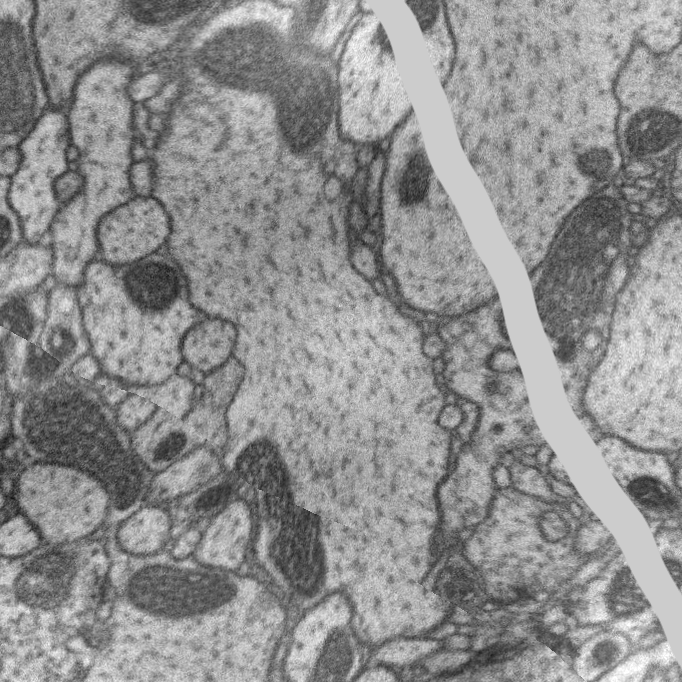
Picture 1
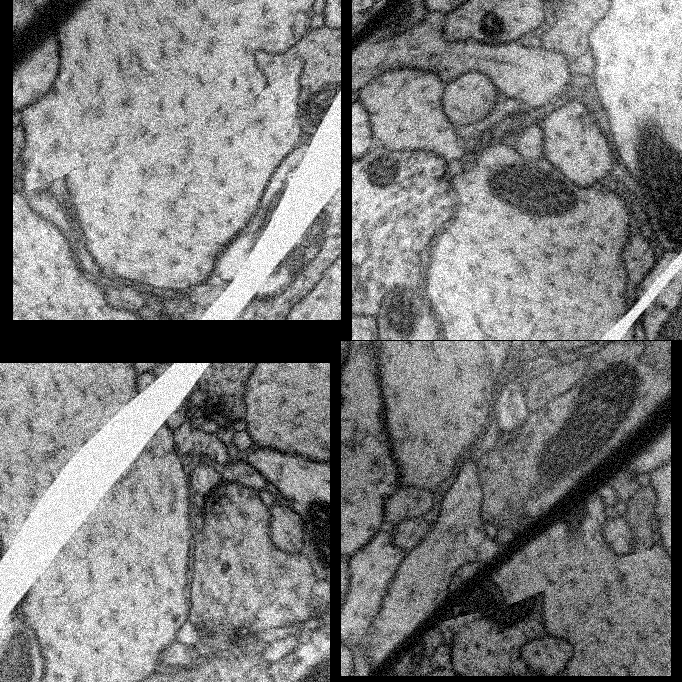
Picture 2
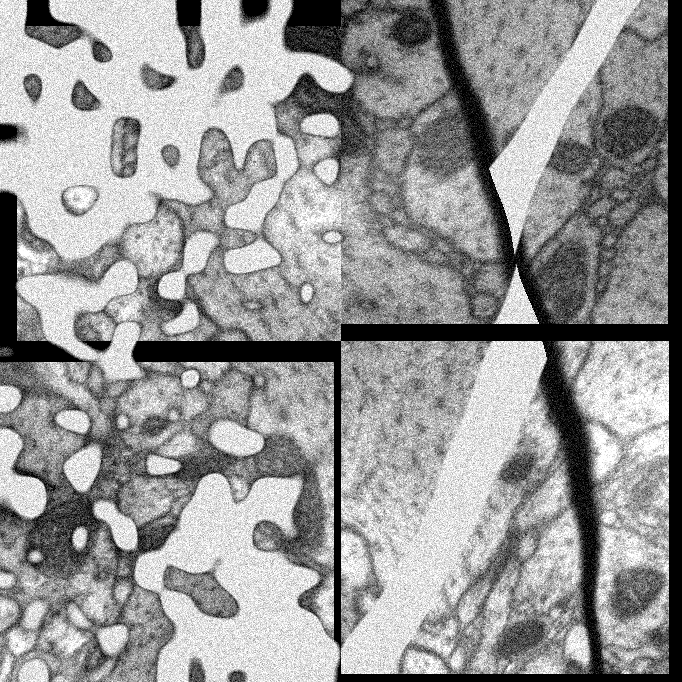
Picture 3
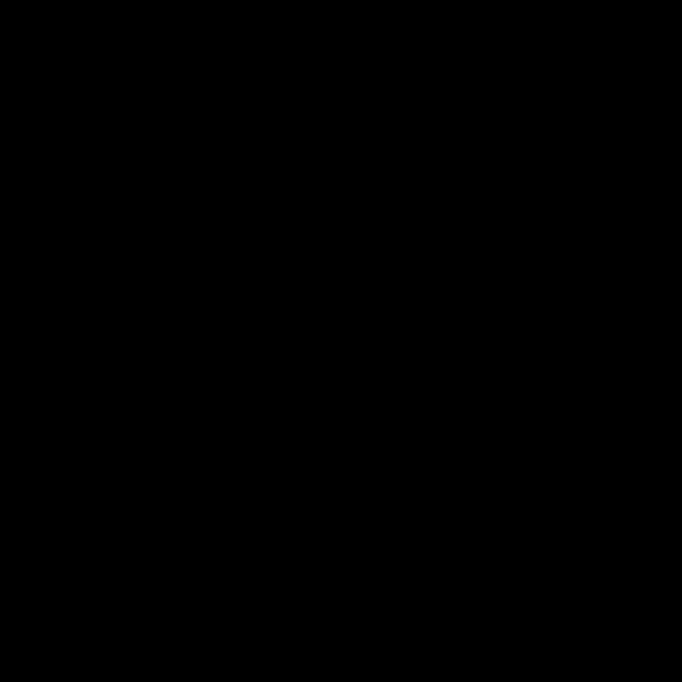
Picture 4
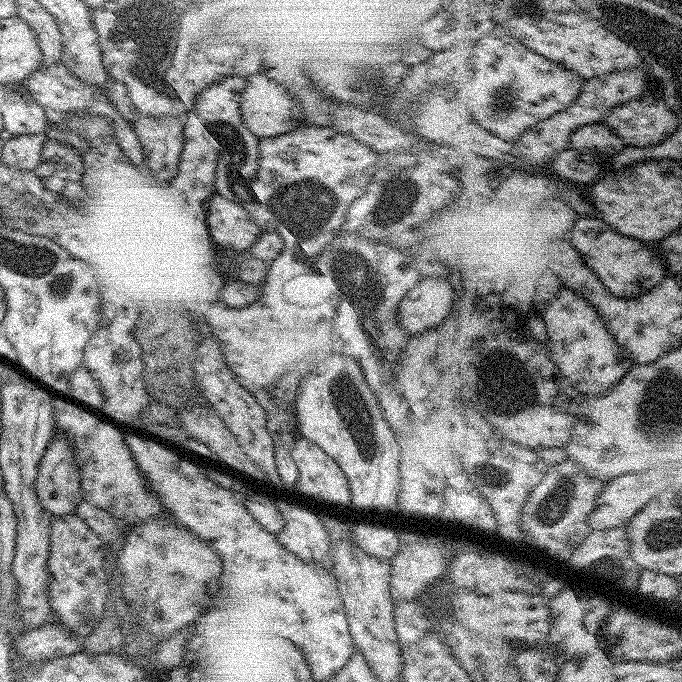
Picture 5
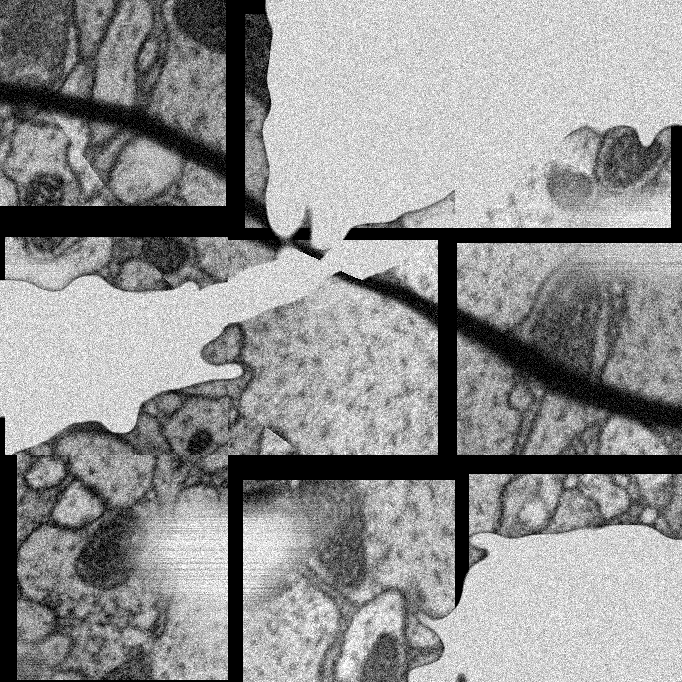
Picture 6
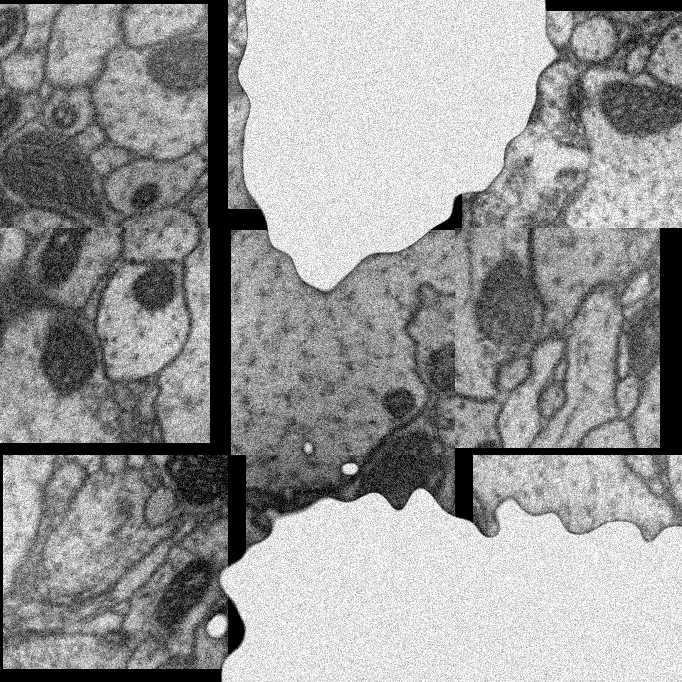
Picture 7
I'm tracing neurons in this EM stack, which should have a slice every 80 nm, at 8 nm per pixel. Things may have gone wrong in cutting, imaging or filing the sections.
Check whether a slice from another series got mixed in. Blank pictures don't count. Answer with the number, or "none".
5

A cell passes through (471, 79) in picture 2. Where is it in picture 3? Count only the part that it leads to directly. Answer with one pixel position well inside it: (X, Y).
(143, 500)

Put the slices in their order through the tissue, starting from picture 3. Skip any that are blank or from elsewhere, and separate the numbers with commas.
3, 6, 1, 7, 2

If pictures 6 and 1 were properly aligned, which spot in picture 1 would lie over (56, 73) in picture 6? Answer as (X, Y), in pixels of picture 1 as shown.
(30, 104)

